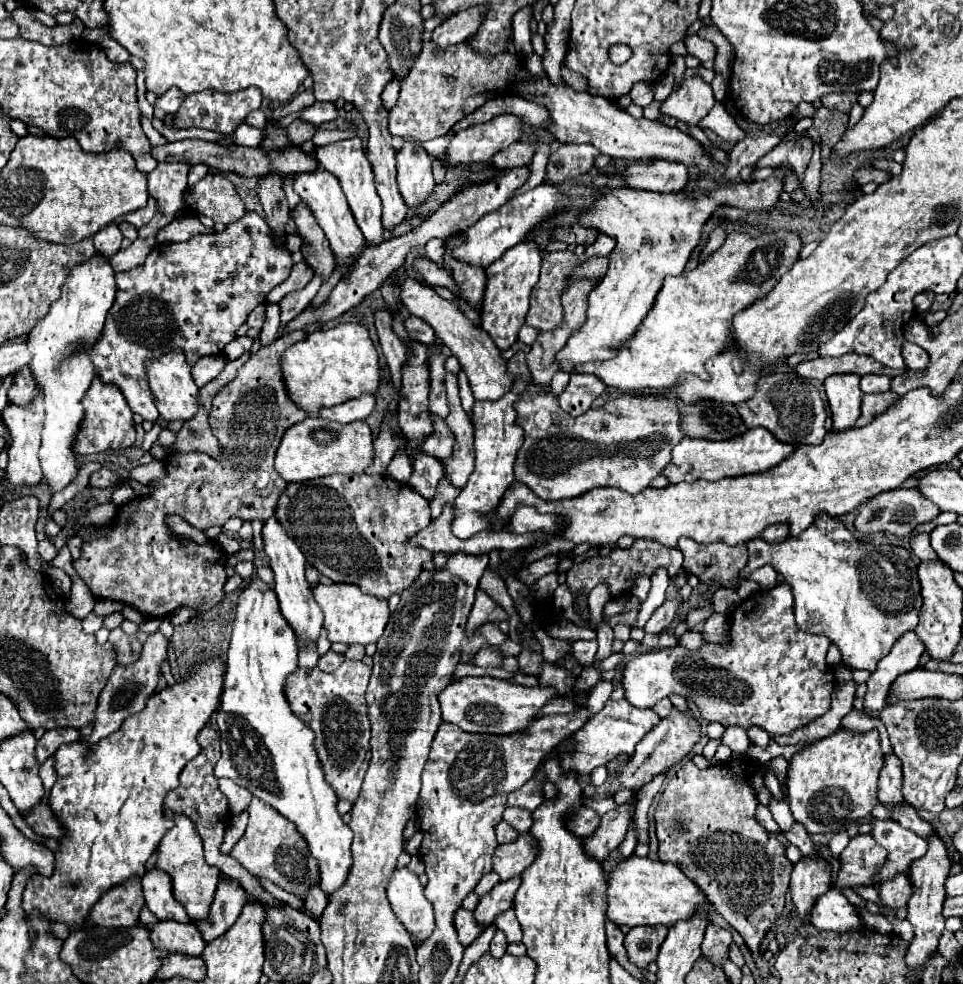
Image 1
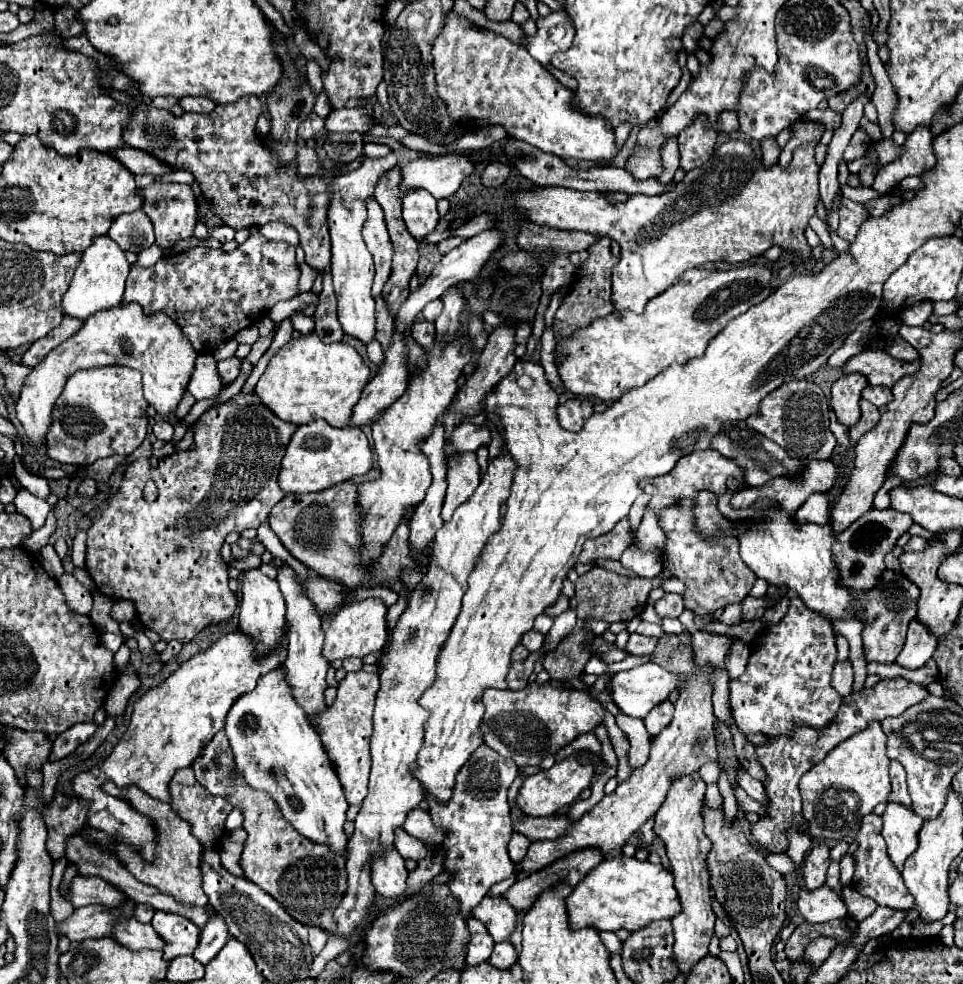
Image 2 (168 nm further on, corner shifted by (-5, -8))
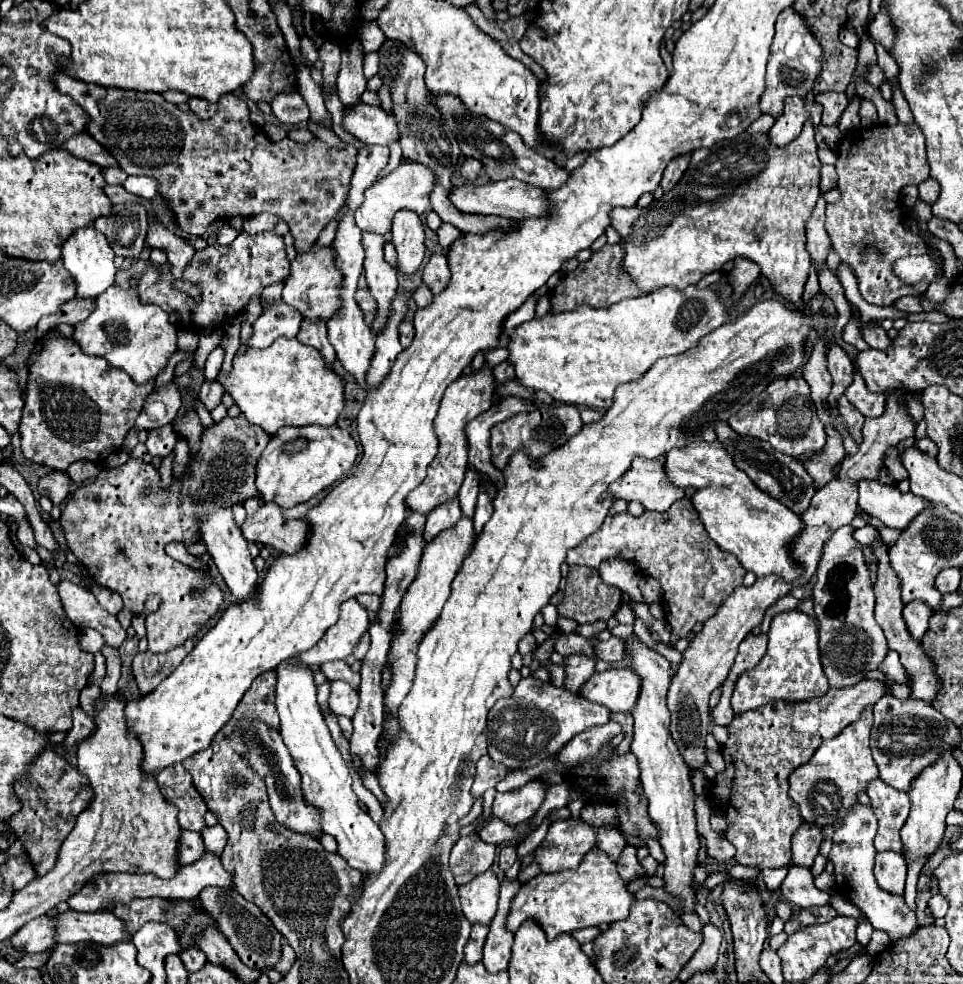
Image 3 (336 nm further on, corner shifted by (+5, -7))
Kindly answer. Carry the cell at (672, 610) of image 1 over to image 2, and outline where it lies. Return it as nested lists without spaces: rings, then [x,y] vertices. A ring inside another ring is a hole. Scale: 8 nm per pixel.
[[[632,633],[624,651],[628,655],[650,655],[654,651],[654,647],[656,647],[656,641],[658,639],[654,639],[654,637],[644,637],[644,635]]]

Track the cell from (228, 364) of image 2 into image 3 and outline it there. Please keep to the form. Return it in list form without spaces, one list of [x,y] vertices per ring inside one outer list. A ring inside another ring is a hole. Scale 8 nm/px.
[[[204,380],[202,386],[200,386],[200,392],[198,392],[198,398],[204,402],[204,406],[208,410],[214,410],[218,404],[220,404],[220,398],[224,394],[224,388],[218,384],[218,380]]]

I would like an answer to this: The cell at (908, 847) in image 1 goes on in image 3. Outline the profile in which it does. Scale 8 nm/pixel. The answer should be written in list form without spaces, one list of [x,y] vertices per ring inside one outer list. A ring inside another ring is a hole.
[[[858,804],[842,822],[842,826],[834,834],[834,846],[830,852],[830,860],[834,862],[834,876],[836,876],[836,890],[850,898],[860,910],[868,916],[874,928],[888,932],[892,940],[900,940],[912,934],[912,930],[918,926],[916,914],[906,906],[904,896],[888,894],[880,890],[876,878],[874,878],[874,836],[876,836],[876,816],[868,806]]]

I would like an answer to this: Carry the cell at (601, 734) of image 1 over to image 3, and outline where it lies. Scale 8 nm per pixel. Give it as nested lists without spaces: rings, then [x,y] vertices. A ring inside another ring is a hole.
[[[532,780],[524,784],[522,788],[510,790],[510,792],[498,792],[492,806],[492,816],[516,826],[520,822],[530,820],[538,808],[542,806],[548,784],[544,780]]]

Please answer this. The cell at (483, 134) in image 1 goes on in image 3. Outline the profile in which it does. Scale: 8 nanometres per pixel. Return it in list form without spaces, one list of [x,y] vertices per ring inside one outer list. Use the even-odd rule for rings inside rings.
[[[402,162],[396,170],[376,180],[366,190],[364,204],[356,212],[356,224],[362,230],[370,230],[376,234],[388,234],[396,210],[410,208],[418,214],[428,214],[430,212],[430,192],[434,184],[436,184],[436,174],[428,166],[420,166],[418,162]]]

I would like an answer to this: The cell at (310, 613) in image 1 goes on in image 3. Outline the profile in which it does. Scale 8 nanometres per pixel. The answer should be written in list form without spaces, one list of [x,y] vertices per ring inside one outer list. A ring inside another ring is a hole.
[[[300,654],[284,660],[276,668],[276,710],[280,716],[280,732],[288,746],[296,768],[302,776],[304,800],[322,810],[322,830],[338,840],[338,852],[346,858],[350,868],[362,874],[378,874],[384,866],[384,834],[380,826],[358,806],[358,798],[352,792],[352,778],[346,762],[342,760],[330,730],[324,722],[322,710],[316,702],[314,672],[300,662]]]

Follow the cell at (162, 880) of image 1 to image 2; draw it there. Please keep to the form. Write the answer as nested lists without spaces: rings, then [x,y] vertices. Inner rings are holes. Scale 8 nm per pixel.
[[[156,911],[152,919],[152,927],[158,933],[158,937],[164,941],[162,957],[166,961],[178,955],[192,955],[200,939],[200,927],[194,927],[194,923],[186,921],[180,915]]]

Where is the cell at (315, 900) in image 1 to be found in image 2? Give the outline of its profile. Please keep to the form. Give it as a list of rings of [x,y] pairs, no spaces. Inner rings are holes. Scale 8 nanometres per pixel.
[[[310,927],[310,931],[308,931],[308,943],[310,943],[314,955],[318,955],[324,949],[326,939],[328,939],[328,935],[320,927]]]

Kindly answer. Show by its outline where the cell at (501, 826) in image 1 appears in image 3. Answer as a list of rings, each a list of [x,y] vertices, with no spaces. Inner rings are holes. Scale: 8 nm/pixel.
[[[508,844],[508,846],[502,846],[500,848],[500,854],[498,854],[498,864],[502,870],[508,870],[512,864],[516,862],[516,846]]]

